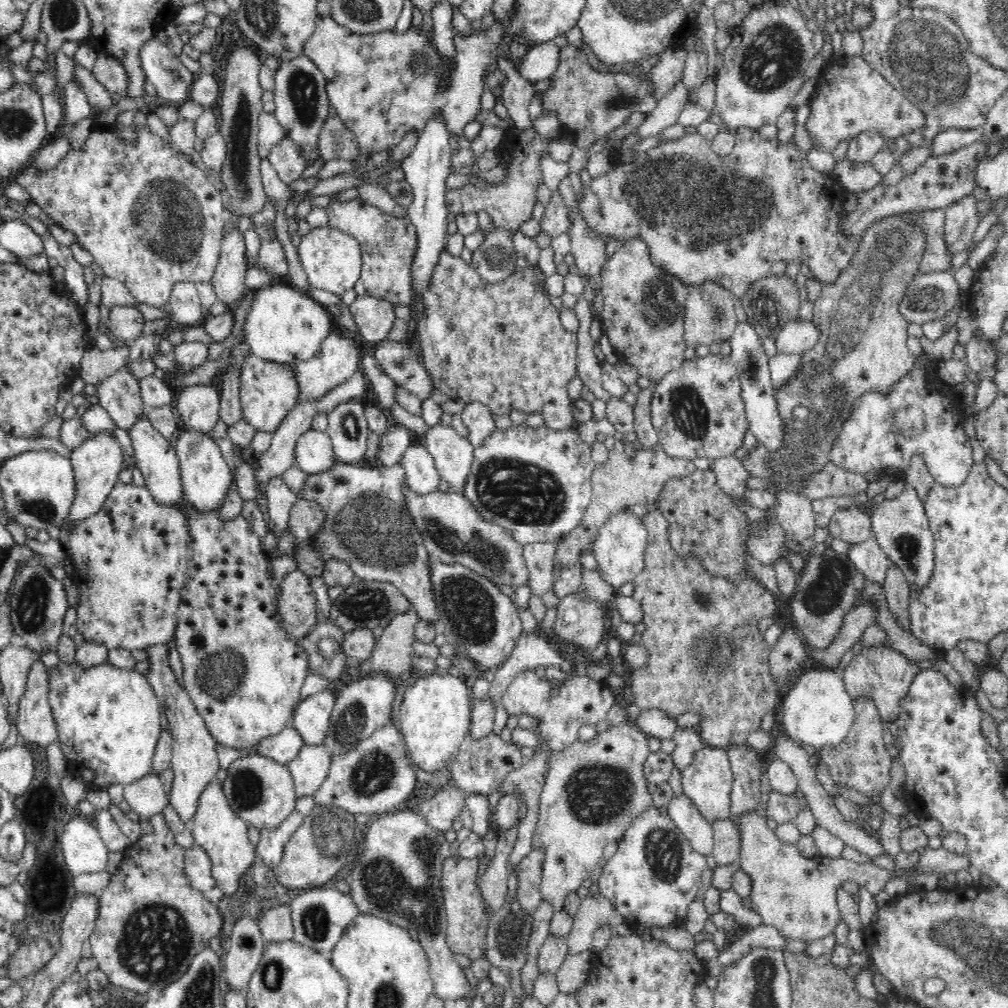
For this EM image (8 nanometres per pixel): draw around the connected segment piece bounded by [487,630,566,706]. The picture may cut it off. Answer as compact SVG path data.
M537 630L522 632L509 658L494 669L495 677L490 683L487 698L491 700L493 706L498 706L501 703L501 695L519 672L535 671L536 668L547 667L549 664L566 666L561 654L554 650L549 641L541 637Z

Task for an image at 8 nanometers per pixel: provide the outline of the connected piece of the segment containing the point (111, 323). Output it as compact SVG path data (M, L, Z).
M114 306L105 326L116 338L125 342L136 340L144 331L145 320L136 306Z

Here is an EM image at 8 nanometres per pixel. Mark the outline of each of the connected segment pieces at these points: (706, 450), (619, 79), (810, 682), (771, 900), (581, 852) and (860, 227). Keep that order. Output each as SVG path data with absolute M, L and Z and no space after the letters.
M709 353L702 358L694 357L683 363L683 366L666 374L660 382L652 383L652 424L656 429L658 440L664 452L676 458L694 461L703 457L710 461L733 455L744 440L748 430L748 419L745 417L745 403L742 399L740 376L730 355L715 356Z
M574 45L560 48L552 80L552 90L542 96L544 108L558 114L561 132L572 136L578 147L590 146L600 138L615 134L616 128L622 126L630 114L652 112L657 107L656 98L650 92L652 84L648 80L642 82L640 78L628 74L600 74L590 68L584 51Z
M836 669L802 672L790 685L777 709L784 732L818 751L846 740L855 719L855 708L843 677Z
M756 813L747 814L740 818L739 830L741 831L741 870L751 878L750 898L751 907L762 917L763 924L775 926L784 939L801 940L810 945L814 940L819 940L832 934L834 928L842 920L836 893L839 887L850 878L852 872L864 872L864 863L851 862L840 856L838 859L819 857L808 859L800 855L794 843L784 843L772 831L772 824L764 816Z
M627 721L597 733L589 741L577 740L561 751L549 752L530 849L545 851L540 893L542 901L552 903L554 912L564 908L567 898L573 897L585 880L595 878L607 844L618 842L630 823L652 804L652 789L644 777L644 762L650 754L648 738L649 735L642 732L636 724Z
M980 140L941 156L932 156L918 166L917 170L905 175L894 185L876 185L857 194L857 208L843 222L848 234L863 234L878 219L914 210L946 209L963 196L972 195L976 166L988 155L986 143Z

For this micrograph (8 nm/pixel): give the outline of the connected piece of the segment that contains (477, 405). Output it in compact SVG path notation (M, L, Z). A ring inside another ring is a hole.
M472 402L462 410L460 418L468 428L467 439L473 447L479 447L485 438L498 430L492 416L493 413L480 402Z

